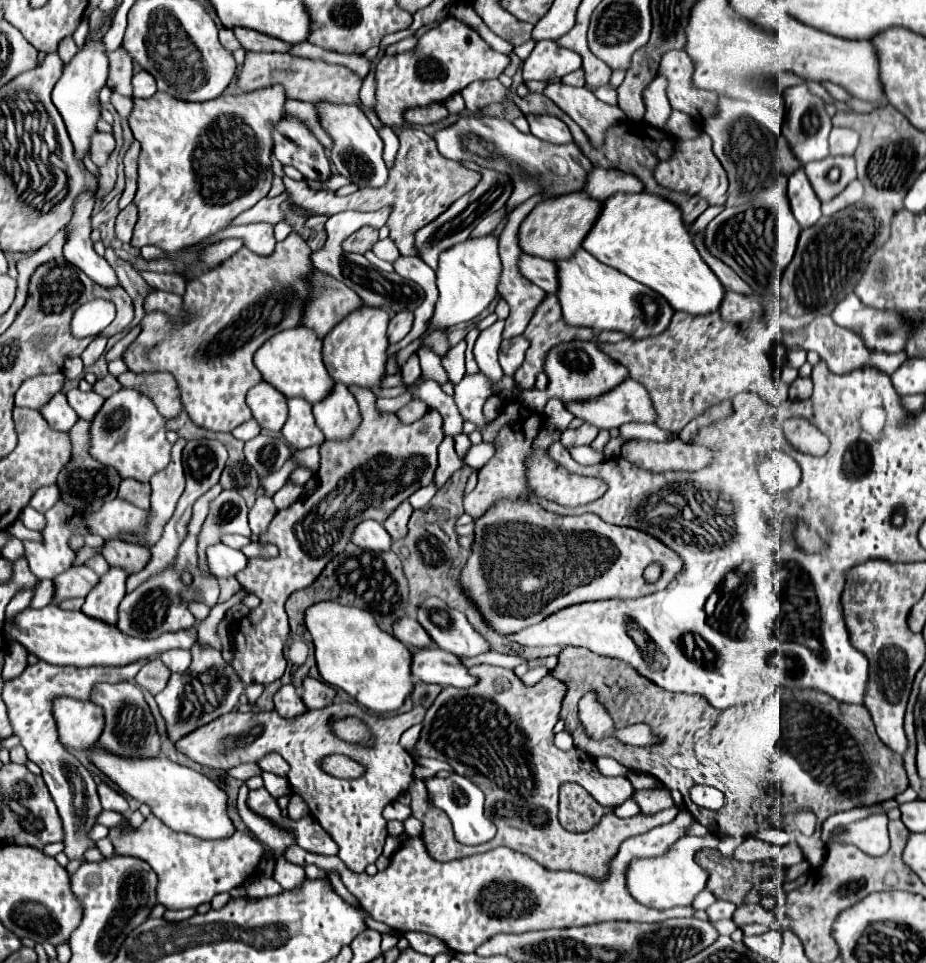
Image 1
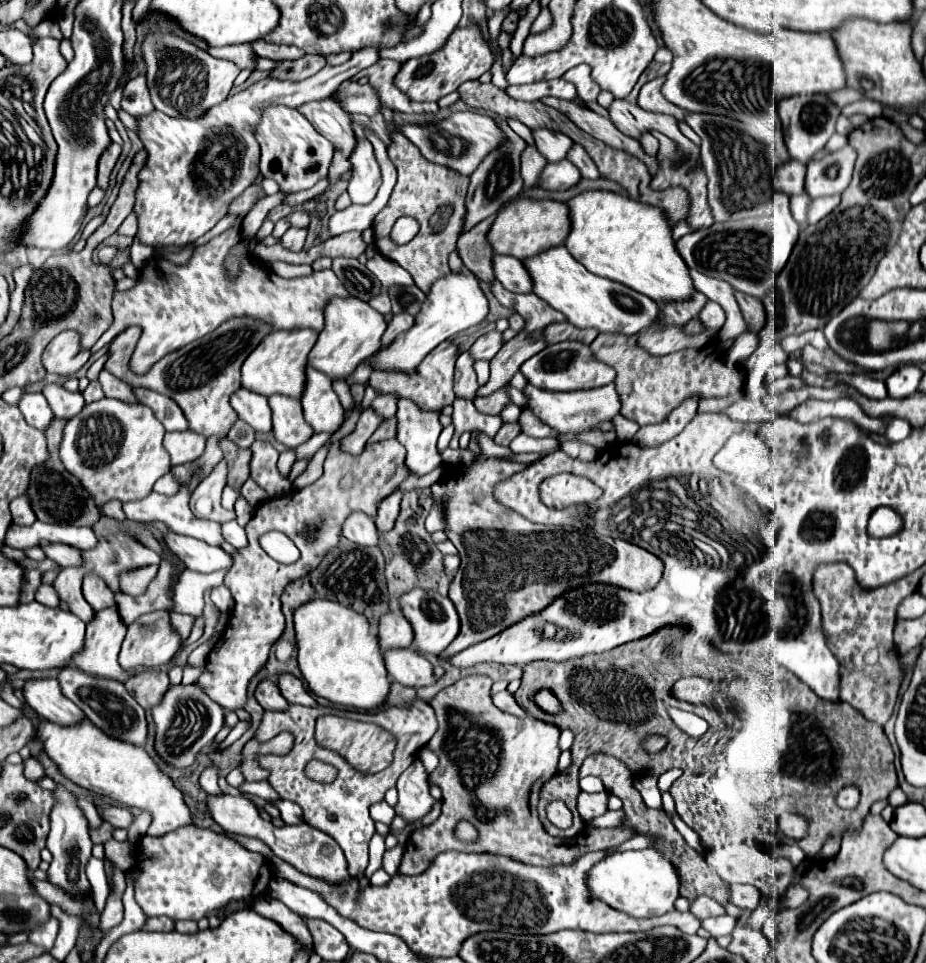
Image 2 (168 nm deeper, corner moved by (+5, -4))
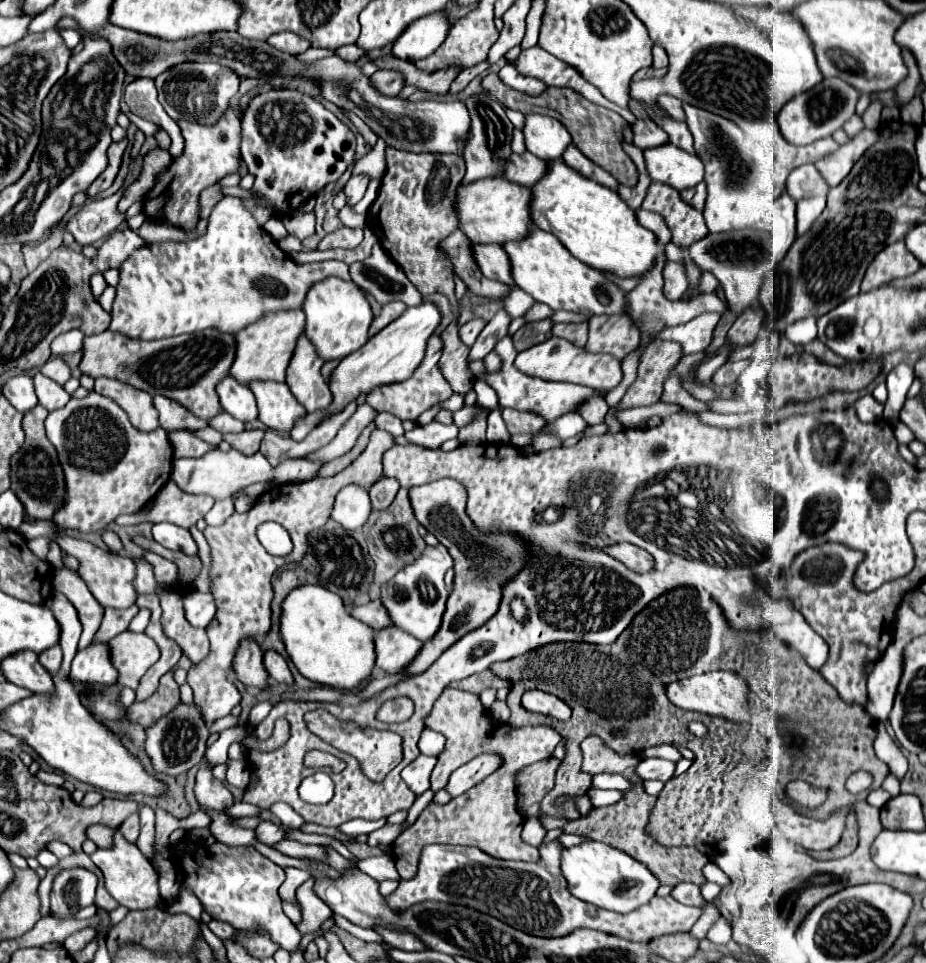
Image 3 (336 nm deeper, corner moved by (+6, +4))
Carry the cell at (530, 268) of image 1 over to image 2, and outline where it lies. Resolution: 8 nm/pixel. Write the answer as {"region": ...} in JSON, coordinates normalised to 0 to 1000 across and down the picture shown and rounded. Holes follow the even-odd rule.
{"region":[[[535,264],[532,266],[532,280],[537,291],[552,303],[573,303],[576,301],[576,289],[571,289],[571,282],[567,274],[554,266]]]}

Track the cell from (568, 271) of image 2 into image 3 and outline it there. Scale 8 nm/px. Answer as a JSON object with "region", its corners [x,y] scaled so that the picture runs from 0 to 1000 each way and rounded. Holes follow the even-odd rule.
{"region":[[[575,237],[570,245],[544,251],[542,258],[551,268],[555,295],[572,305],[579,314],[585,314],[596,322],[618,322],[635,328],[672,326],[676,322],[674,303],[667,301],[665,295],[657,293],[650,282],[618,268],[618,264],[613,264],[613,260],[605,255],[605,249],[598,243]]]}

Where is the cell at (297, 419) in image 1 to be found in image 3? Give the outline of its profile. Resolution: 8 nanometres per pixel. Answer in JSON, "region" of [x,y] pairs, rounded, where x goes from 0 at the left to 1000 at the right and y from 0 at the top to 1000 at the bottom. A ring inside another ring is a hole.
{"region":[[[274,395],[268,399],[279,420],[279,436],[292,447],[311,449],[315,447],[320,434],[330,430],[328,422],[320,417],[315,407],[307,397],[281,397]]]}

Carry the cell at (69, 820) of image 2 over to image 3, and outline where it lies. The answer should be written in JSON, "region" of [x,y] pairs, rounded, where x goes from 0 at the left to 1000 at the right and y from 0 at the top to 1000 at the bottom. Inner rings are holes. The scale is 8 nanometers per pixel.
{"region":[[[80,901],[60,910],[56,922],[56,951],[76,955],[84,945],[102,939],[104,910],[95,903]]]}

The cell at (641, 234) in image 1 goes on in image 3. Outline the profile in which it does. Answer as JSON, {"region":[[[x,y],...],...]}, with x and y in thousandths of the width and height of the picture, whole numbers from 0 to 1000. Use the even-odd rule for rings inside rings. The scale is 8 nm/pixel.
{"region":[[[592,166],[587,183],[572,193],[572,224],[577,235],[598,243],[626,272],[672,289],[693,287],[706,276],[711,247],[687,231],[687,222],[674,212],[667,199],[637,189],[607,166]]]}

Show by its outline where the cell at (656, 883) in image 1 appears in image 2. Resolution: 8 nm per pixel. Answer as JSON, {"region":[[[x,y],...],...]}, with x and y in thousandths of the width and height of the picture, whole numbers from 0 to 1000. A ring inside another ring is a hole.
{"region":[[[686,883],[662,887],[636,903],[636,924],[643,933],[649,933],[658,941],[688,953],[714,951],[725,947],[733,933],[733,908],[727,895],[712,883]]]}

